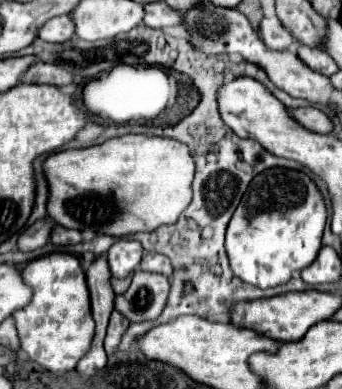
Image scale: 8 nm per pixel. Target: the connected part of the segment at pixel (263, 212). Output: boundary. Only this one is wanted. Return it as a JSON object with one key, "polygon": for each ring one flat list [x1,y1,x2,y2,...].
{"polygon":[[269,168,257,174,227,226,225,248,233,272,257,288,289,282,295,270,303,270,317,258,325,220,323,194,305,172]]}

